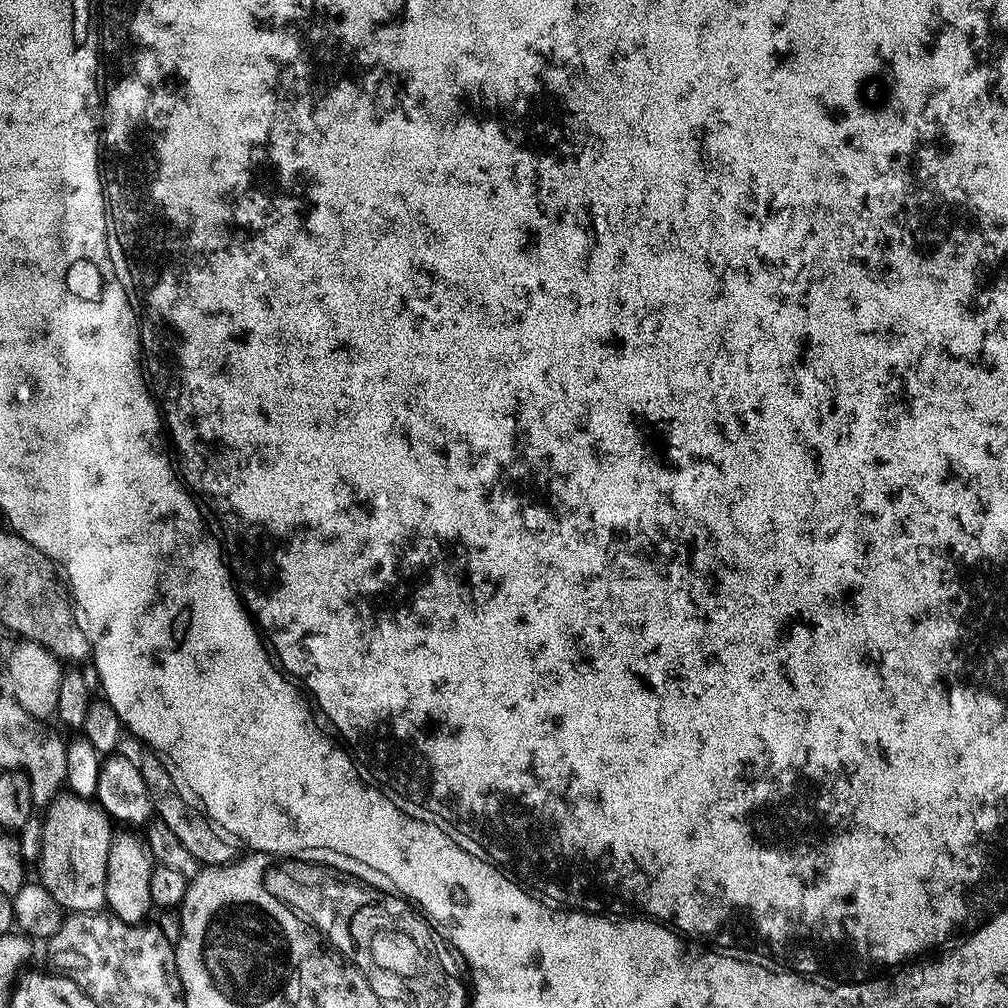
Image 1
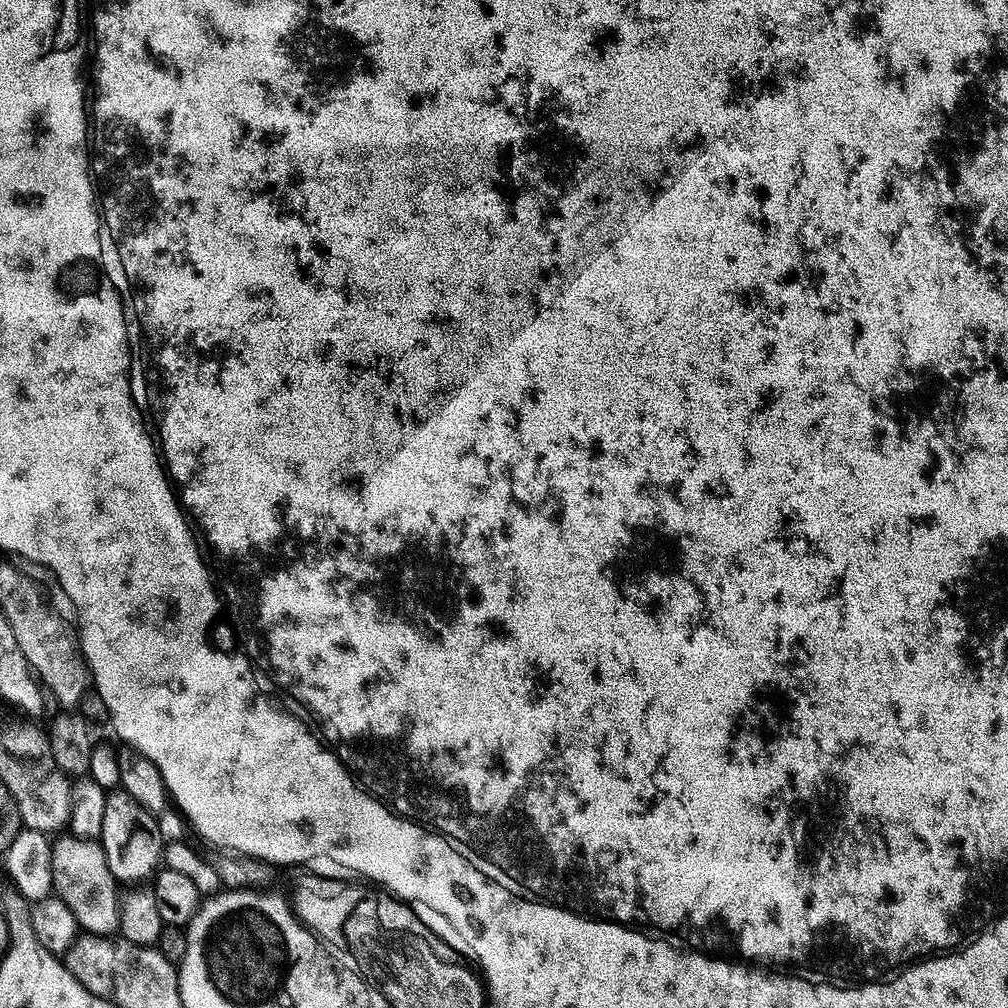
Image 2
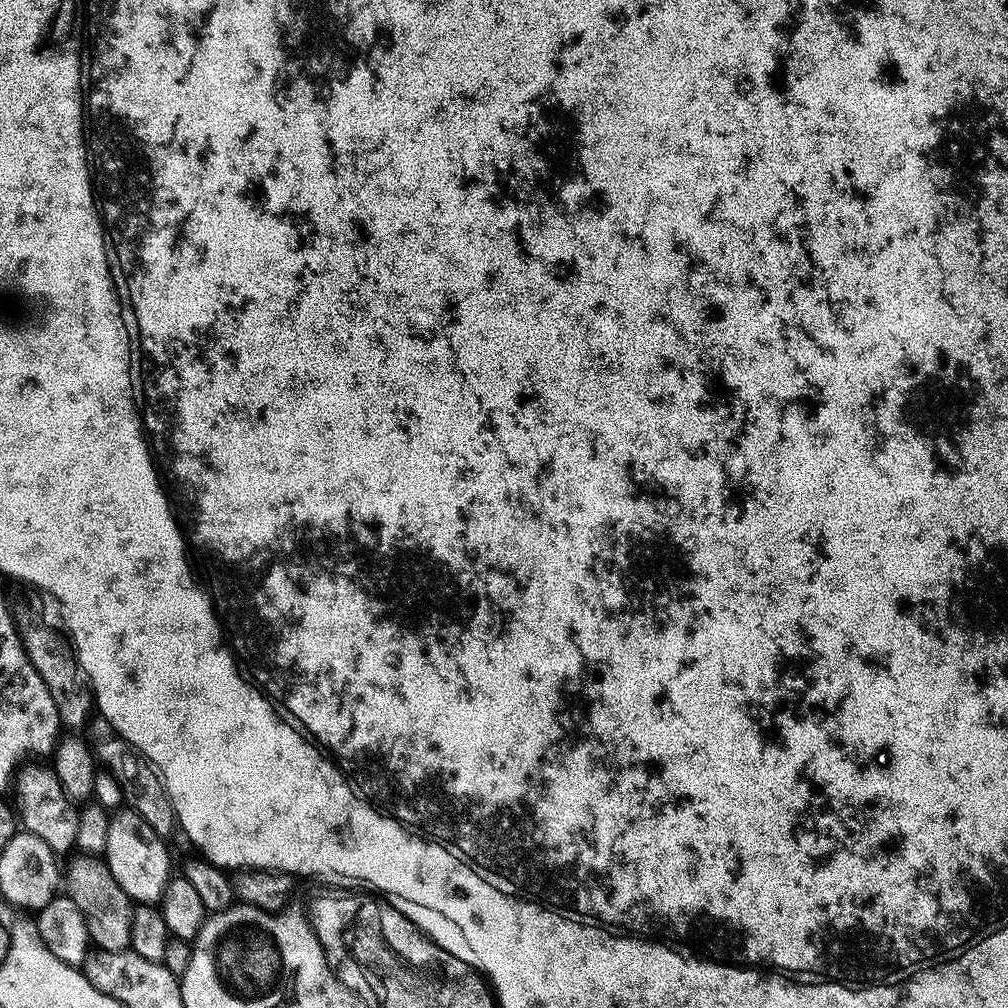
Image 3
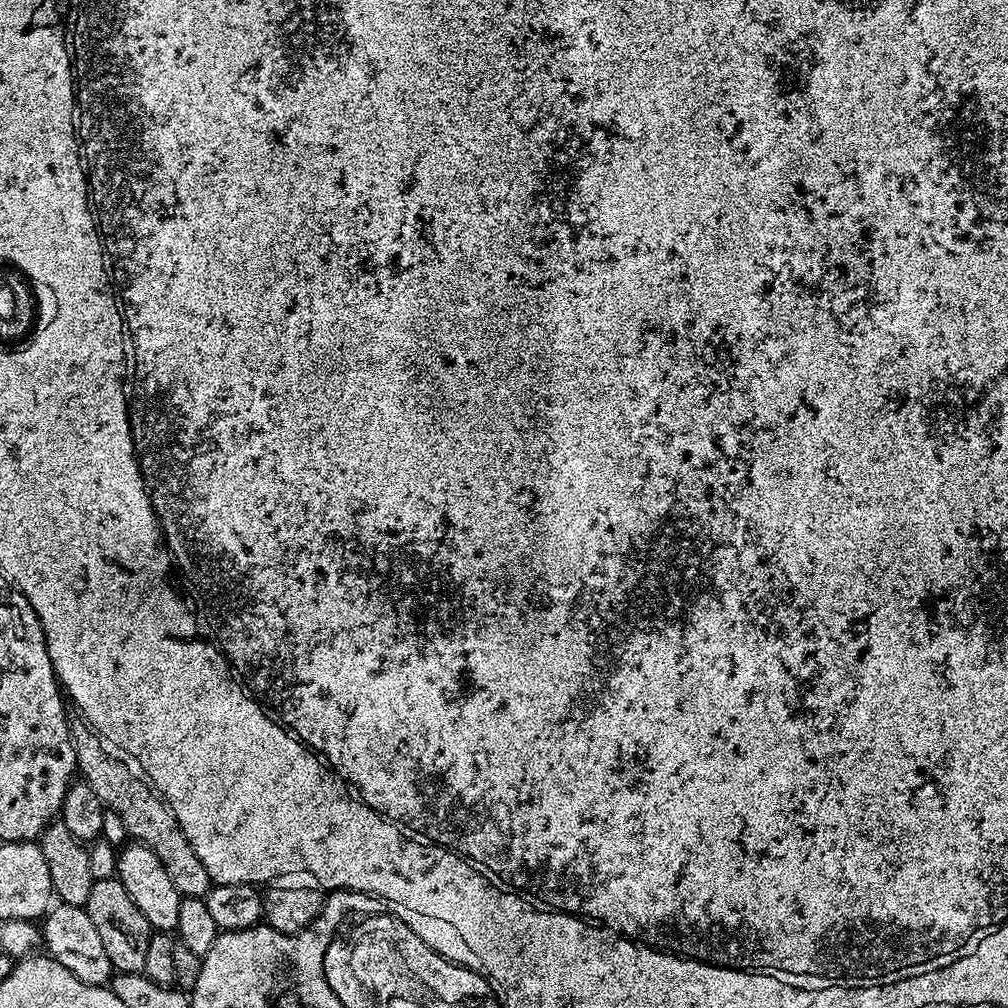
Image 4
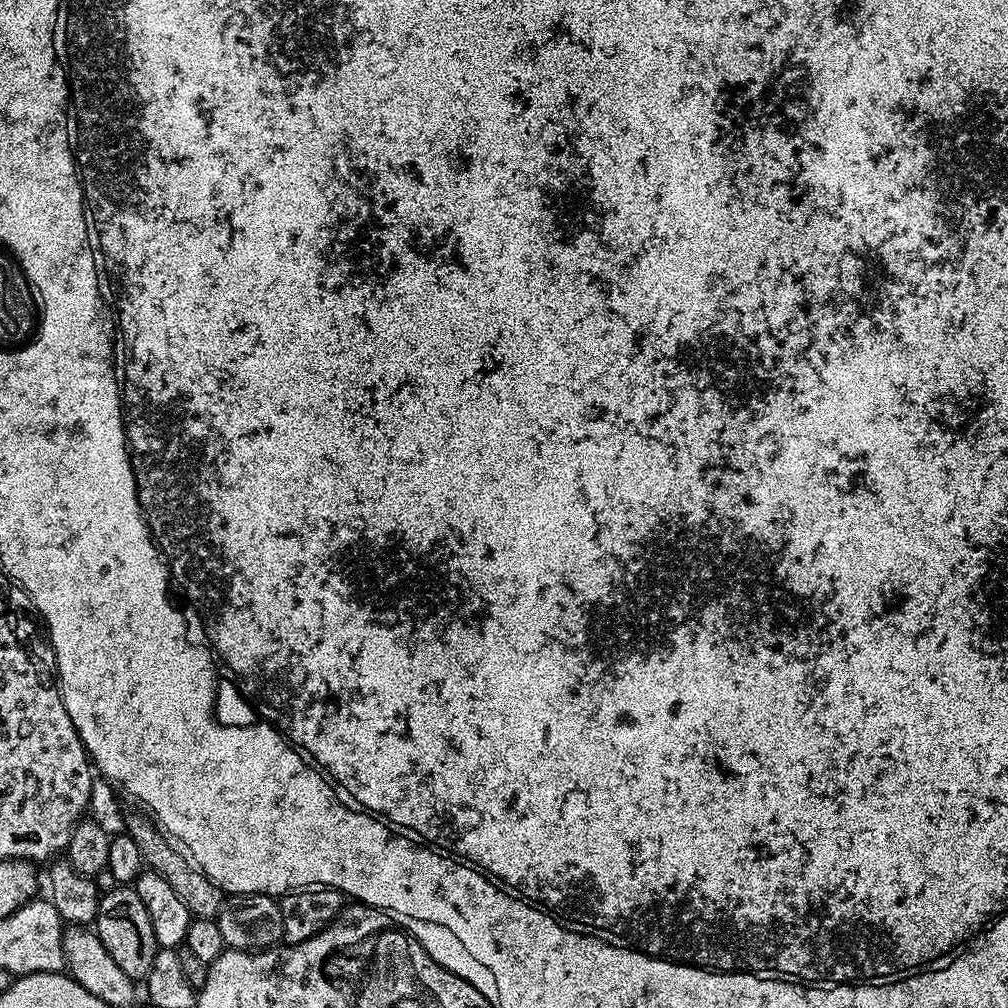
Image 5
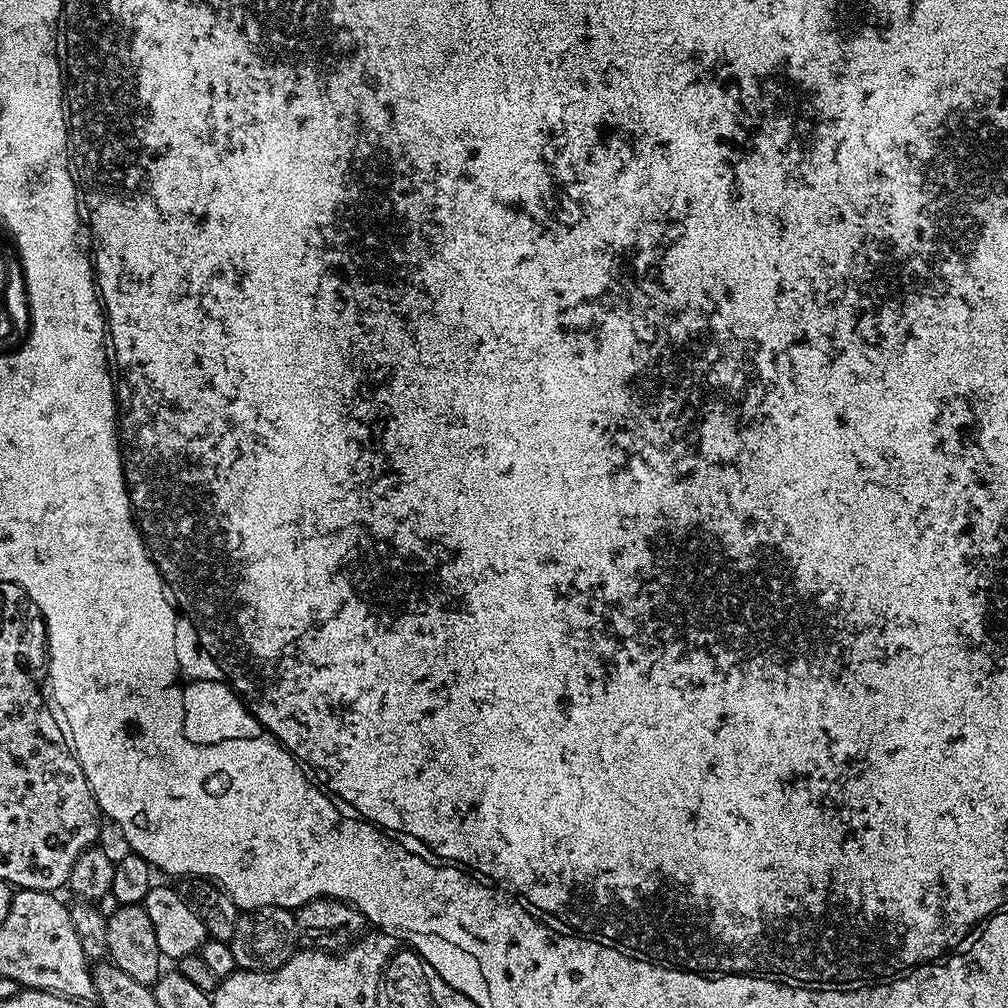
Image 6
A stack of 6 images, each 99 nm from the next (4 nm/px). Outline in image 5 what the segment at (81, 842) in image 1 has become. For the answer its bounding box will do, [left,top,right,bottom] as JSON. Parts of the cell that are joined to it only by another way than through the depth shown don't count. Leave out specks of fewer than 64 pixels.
[94,886,158,982]

